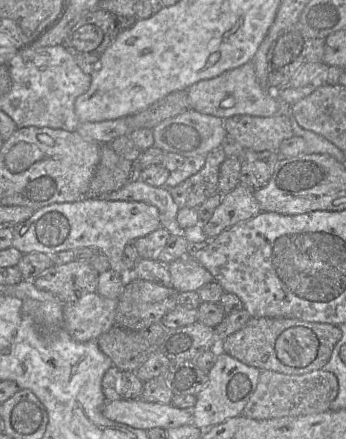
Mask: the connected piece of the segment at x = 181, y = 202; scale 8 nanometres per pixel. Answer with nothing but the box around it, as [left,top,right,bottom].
[167,146,226,209]

